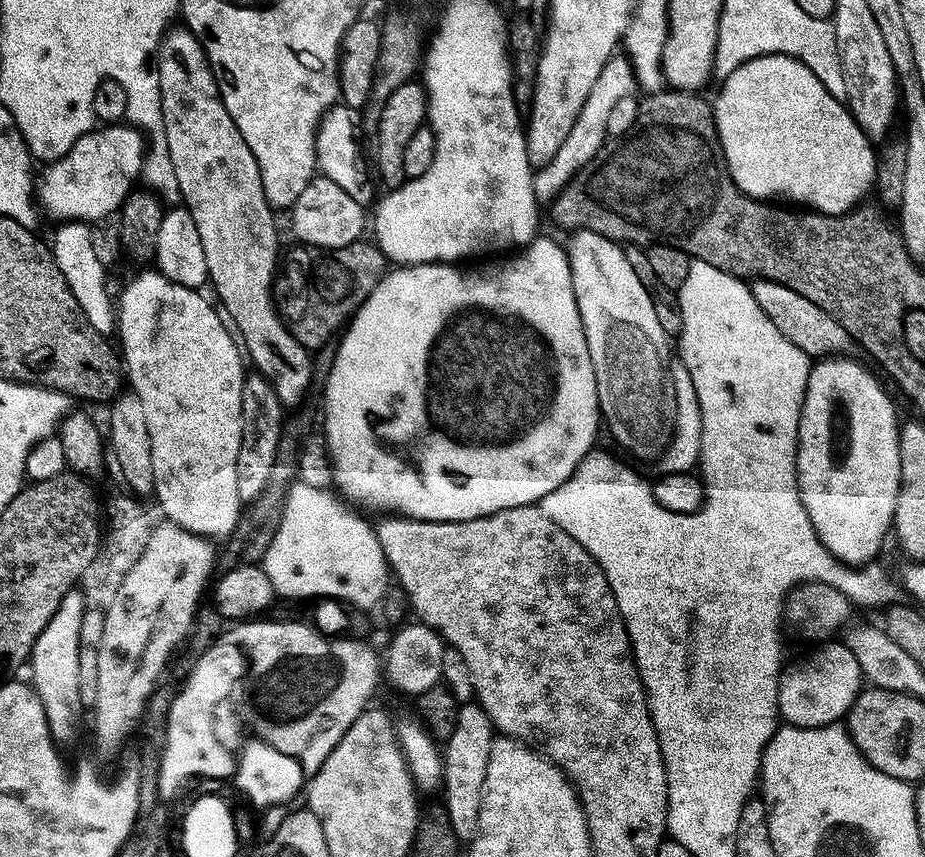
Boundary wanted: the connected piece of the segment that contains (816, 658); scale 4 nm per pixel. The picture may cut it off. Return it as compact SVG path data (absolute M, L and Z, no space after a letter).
M832 642L821 652L816 652L801 668L785 675L780 682L780 715L793 728L829 728L832 724L840 724L851 713L856 699L865 691L864 671L858 666L858 658L843 643Z

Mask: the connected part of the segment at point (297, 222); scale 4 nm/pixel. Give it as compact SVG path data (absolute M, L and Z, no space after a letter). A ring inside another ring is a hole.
M317 176L306 188L302 197L291 209L292 228L299 243L307 247L322 248L328 251L344 249L346 246L359 243L365 236L366 214L365 207L354 202L340 186L330 179Z

